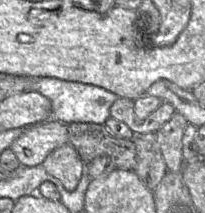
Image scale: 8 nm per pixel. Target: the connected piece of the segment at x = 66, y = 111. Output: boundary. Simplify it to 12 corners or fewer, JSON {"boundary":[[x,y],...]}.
{"boundary":[[34,77],[50,119],[104,124],[119,98],[99,86]]}

